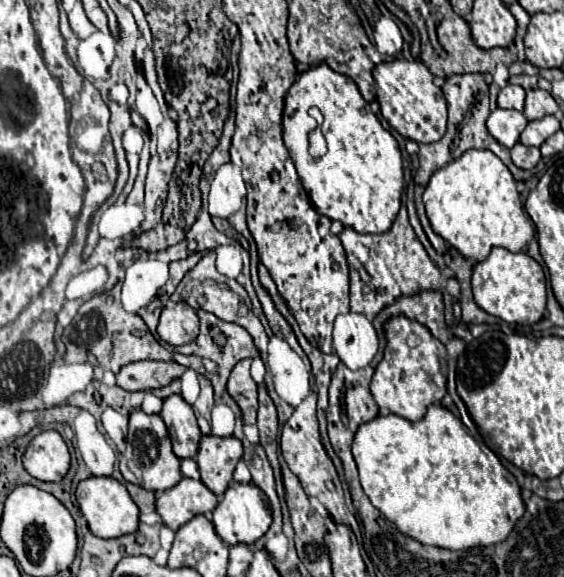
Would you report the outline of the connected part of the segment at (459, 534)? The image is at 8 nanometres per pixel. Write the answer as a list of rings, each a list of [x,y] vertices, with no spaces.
[[[430,405],[426,409],[426,415],[420,419],[420,421],[408,421],[404,417],[398,417],[398,415],[378,415],[374,417],[372,421],[368,423],[362,423],[354,435],[354,441],[352,441],[352,455],[354,455],[354,461],[358,465],[358,471],[360,471],[360,481],[362,481],[362,489],[364,493],[368,495],[368,499],[372,501],[372,505],[390,521],[394,523],[400,533],[420,541],[422,545],[434,545],[434,547],[442,547],[442,549],[450,549],[450,551],[458,551],[458,549],[468,549],[468,547],[484,547],[484,545],[494,545],[494,543],[500,543],[502,539],[506,539],[506,535],[512,531],[514,523],[524,515],[524,501],[522,501],[522,495],[520,495],[520,485],[516,481],[516,477],[502,465],[499,457],[485,448],[482,449],[482,445],[469,433],[468,429],[464,426],[464,423],[452,413],[448,411],[446,407],[442,405]]]

